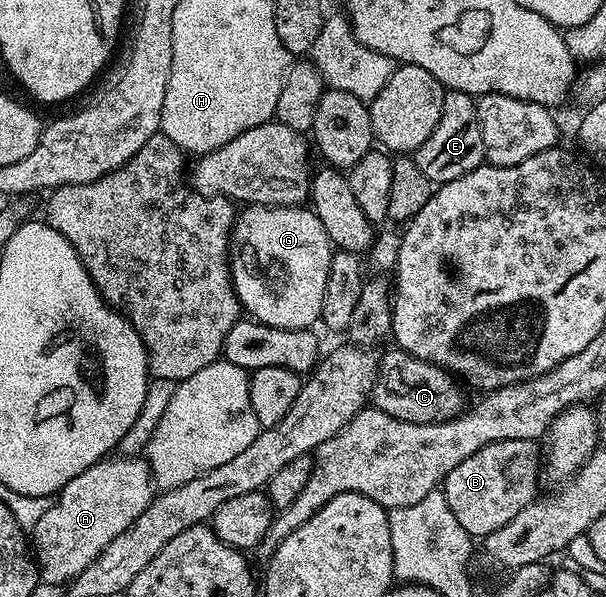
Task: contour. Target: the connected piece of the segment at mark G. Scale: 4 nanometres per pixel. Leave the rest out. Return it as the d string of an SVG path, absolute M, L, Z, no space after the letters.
M247 205L236 216L230 237L231 279L248 318L271 328L311 329L323 316L325 283L333 246L315 210L297 205Z

